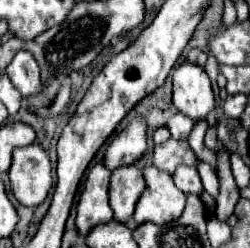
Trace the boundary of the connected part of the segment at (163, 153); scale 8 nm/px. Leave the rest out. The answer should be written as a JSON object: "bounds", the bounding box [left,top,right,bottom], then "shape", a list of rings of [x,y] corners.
{"bounds":[153,138,197,174],"shape":[[[169,138],[167,142],[155,146],[155,160],[153,160],[153,164],[157,168],[173,174],[175,168],[181,166],[181,164],[195,166],[197,164],[197,156],[193,154],[193,150],[187,144],[187,140],[173,140],[173,138]]]}

